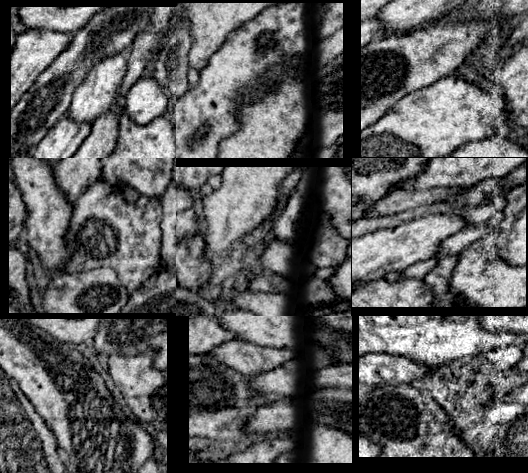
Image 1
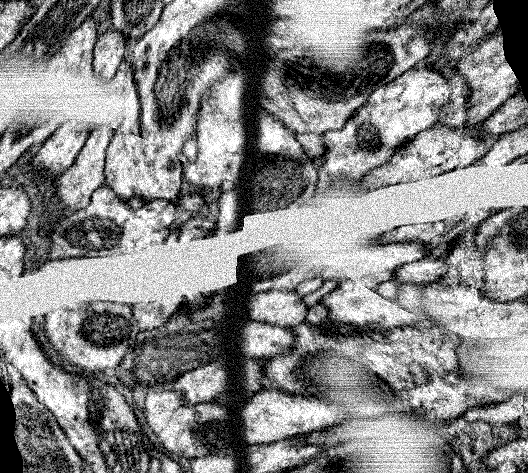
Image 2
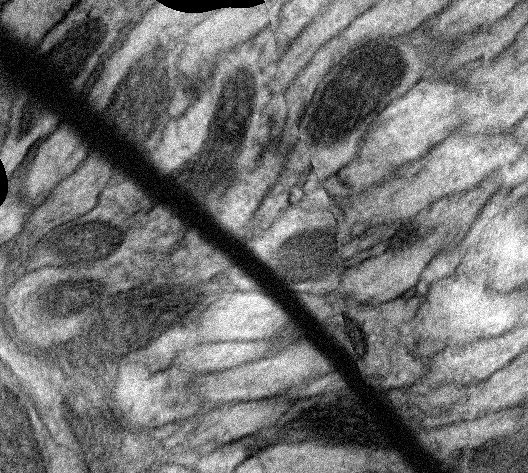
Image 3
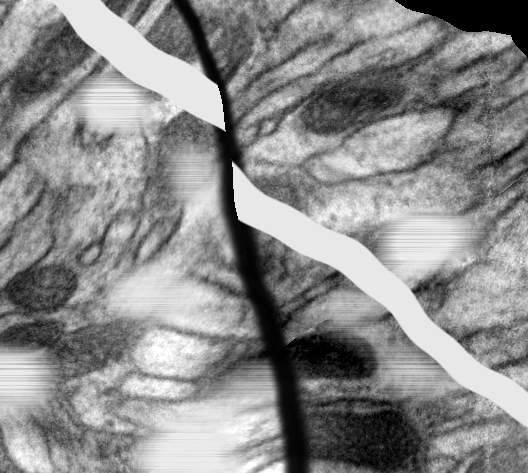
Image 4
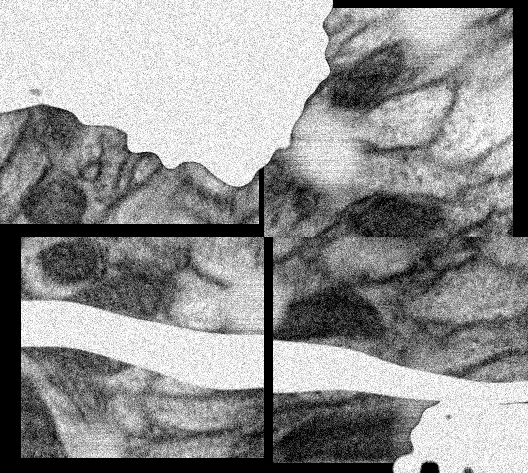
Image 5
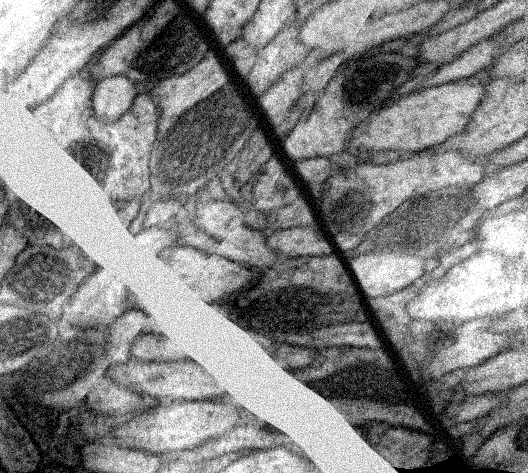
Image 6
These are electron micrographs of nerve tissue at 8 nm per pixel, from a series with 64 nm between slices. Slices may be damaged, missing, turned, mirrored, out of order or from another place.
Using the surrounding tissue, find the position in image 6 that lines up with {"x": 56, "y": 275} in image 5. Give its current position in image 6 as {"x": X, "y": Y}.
{"x": 11, "y": 348}

